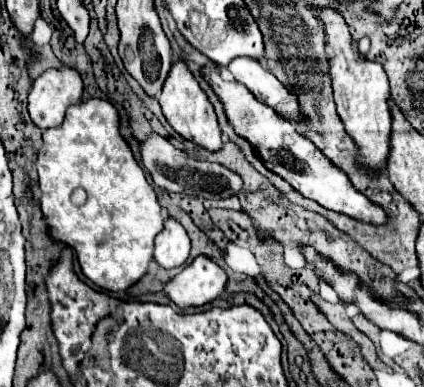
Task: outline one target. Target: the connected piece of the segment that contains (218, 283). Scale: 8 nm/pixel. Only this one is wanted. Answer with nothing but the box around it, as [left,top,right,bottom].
[164,256,226,312]

